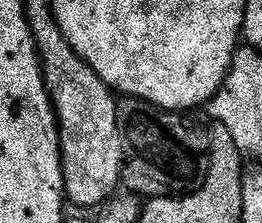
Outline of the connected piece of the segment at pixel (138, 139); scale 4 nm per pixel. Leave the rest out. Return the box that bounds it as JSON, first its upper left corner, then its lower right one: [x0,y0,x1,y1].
[118,97,211,200]

